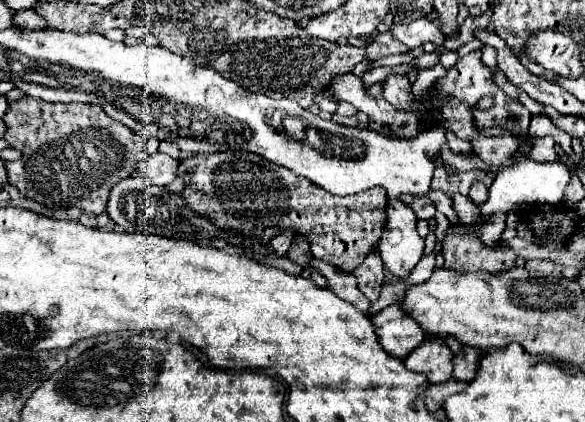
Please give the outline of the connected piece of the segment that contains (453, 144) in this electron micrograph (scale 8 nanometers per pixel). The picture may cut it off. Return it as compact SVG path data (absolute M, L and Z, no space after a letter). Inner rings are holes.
M448 131L448 147L454 151L454 153L470 153L470 143L468 141L462 141L460 137L456 137L452 131Z

